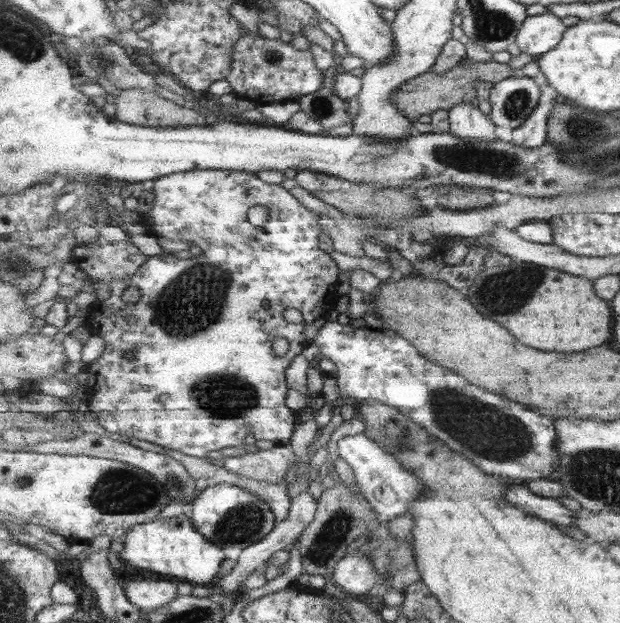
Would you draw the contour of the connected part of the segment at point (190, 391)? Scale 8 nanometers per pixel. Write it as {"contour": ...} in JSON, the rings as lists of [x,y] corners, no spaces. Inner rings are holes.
{"contour":[[[191,170],[185,173],[176,173],[156,179],[153,186],[155,203],[151,210],[142,217],[142,224],[148,227],[152,235],[164,237],[166,239],[186,239],[194,240],[200,244],[202,249],[201,256],[193,257],[192,260],[178,260],[171,254],[162,253],[161,256],[149,257],[149,262],[141,267],[132,278],[127,280],[116,280],[110,289],[112,296],[106,300],[96,299],[90,306],[84,324],[91,335],[101,336],[105,340],[105,352],[98,360],[85,366],[88,374],[87,384],[88,393],[85,399],[91,411],[95,413],[99,424],[108,432],[116,432],[124,437],[135,437],[140,440],[158,444],[163,448],[170,450],[178,450],[196,458],[207,458],[208,452],[214,450],[222,450],[222,448],[230,448],[230,446],[241,446],[252,439],[270,440],[275,445],[292,444],[292,435],[296,425],[302,420],[303,416],[300,412],[292,410],[287,404],[287,394],[289,384],[287,383],[286,370],[290,368],[290,364],[294,362],[294,358],[300,355],[306,348],[306,326],[314,324],[314,320],[320,318],[320,308],[322,314],[330,312],[336,308],[336,290],[345,287],[345,279],[342,277],[340,267],[336,264],[336,260],[328,255],[322,247],[320,247],[321,216],[309,210],[299,198],[296,198],[290,190],[282,186],[281,183],[268,183],[261,180],[256,173],[250,171],[233,171],[233,170]],[[260,204],[272,208],[270,220],[258,228],[249,220],[249,211],[252,206]],[[134,286],[142,294],[139,301],[128,303],[122,300],[122,292],[126,288]],[[264,302],[270,302],[269,308],[264,308]],[[286,308],[298,309],[302,316],[301,323],[288,322],[284,318],[284,310]],[[283,337],[288,341],[289,350],[284,356],[276,356],[272,342],[274,338]],[[133,353],[134,359],[128,360],[126,356]]]}

